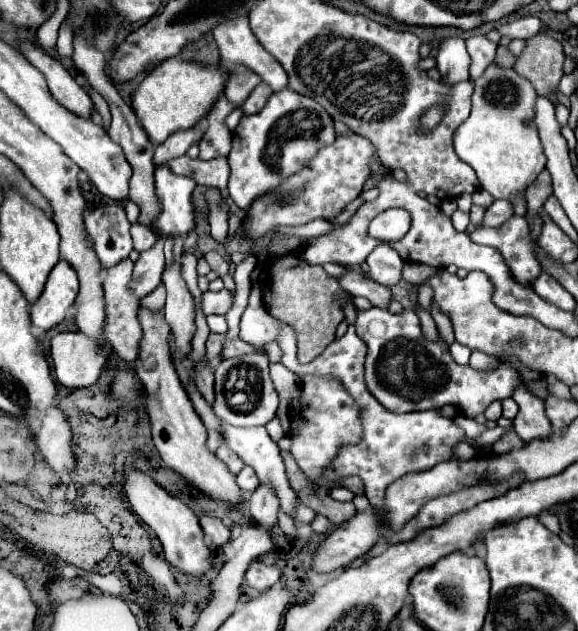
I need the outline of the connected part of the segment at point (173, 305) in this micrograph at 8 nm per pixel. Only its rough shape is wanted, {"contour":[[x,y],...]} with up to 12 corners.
{"contour":[[175,258],[163,272],[165,320],[185,358],[195,334],[195,304]]}

